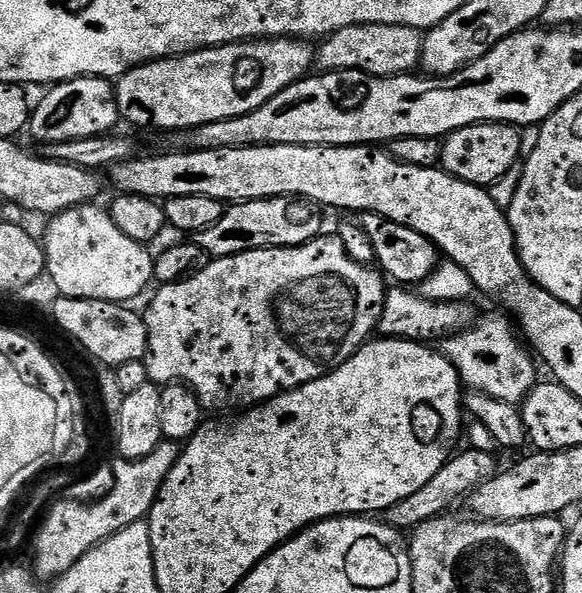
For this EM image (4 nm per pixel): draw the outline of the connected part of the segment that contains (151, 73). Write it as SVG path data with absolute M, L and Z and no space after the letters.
M260 38L249 42L229 42L223 46L208 46L204 50L194 50L190 54L179 54L177 58L159 58L157 62L145 62L143 66L132 68L117 79L118 113L125 121L127 118L134 126L159 126L162 130L183 130L183 132L189 132L196 126L203 126L216 120L228 120L236 116L244 116L248 112L268 104L268 100L272 100L272 96L284 92L284 88L288 88L307 77L315 65L315 51L313 45L307 44L300 38Z

